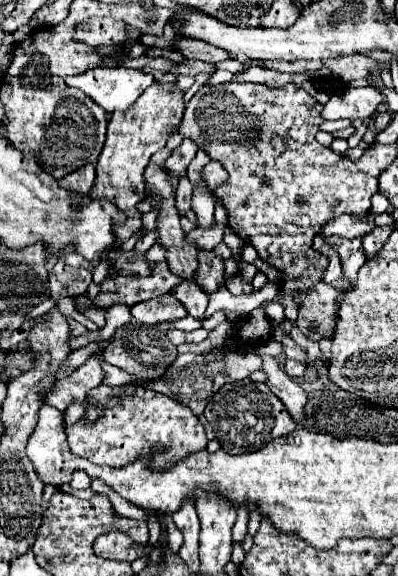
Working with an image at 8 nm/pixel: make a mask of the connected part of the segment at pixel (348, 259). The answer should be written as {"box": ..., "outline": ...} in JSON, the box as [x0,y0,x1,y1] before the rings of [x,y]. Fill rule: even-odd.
{"box":[325,237,367,285],"outline":[[[325,237],[325,241],[335,247],[335,251],[337,251],[339,257],[341,257],[343,275],[349,279],[351,285],[355,285],[357,273],[359,273],[359,269],[363,267],[363,263],[367,261],[365,251],[363,251],[363,241],[361,241],[361,237],[355,237],[355,239]]]}

